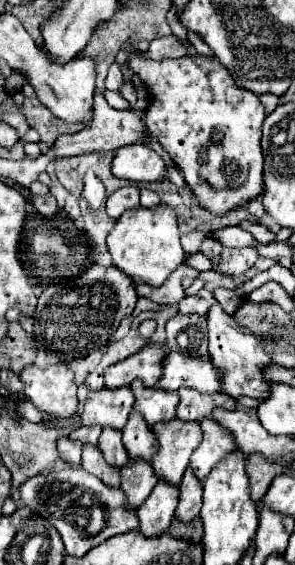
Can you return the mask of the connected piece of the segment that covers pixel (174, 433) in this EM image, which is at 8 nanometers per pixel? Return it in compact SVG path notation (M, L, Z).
M172 419L168 423L158 423L156 427L152 427L152 431L160 445L158 453L152 459L154 475L178 487L188 467L192 451L200 445L202 439L200 423Z

